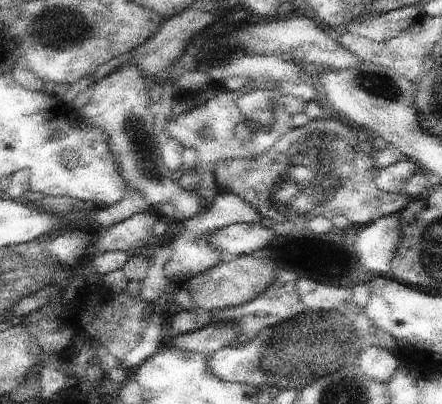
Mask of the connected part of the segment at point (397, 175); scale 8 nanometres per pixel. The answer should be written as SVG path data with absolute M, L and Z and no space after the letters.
M402 159L394 165L377 171L375 183L385 193L406 194L408 181L417 173L417 165L410 159Z

